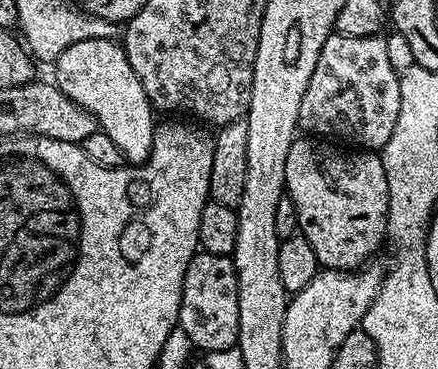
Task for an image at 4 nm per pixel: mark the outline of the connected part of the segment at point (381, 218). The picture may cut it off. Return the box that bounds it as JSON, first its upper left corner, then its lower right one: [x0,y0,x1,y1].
[285,137,389,269]

